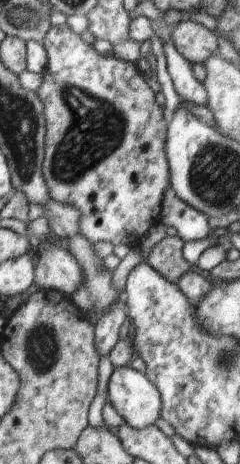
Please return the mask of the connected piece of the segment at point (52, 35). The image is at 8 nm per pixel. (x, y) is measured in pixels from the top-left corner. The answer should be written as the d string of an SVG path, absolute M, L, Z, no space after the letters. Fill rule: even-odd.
M66 23L51 26L41 44L46 50L46 71L42 73L41 84L35 93L43 104L45 133L42 178L45 180L48 196L56 202L70 205L80 211L80 233L92 244L98 241L109 241L113 245L125 243L127 246L129 246L129 243L137 243L145 235L145 231L159 221L159 203L161 203L165 187L170 186L169 163L167 163L166 153L163 153L163 143L166 143L165 123L163 123L163 117L161 117L161 109L155 103L153 92L145 85L141 73L133 67L131 62L123 61L122 58L116 58L115 56L97 55L91 45L84 43L74 30L69 29Z

